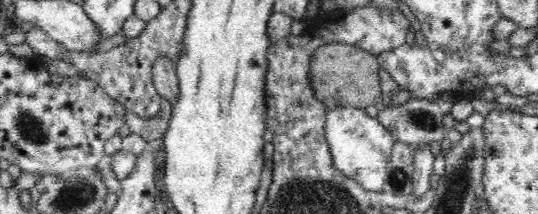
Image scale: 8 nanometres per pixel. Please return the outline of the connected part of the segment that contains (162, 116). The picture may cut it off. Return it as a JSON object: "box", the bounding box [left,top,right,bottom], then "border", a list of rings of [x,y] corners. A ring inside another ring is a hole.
{"box":[125,97,172,142],"border":[[[161,97],[161,111],[153,119],[142,119],[133,111],[126,111],[125,124],[127,124],[132,133],[143,137],[149,142],[156,139],[163,139],[169,128],[171,120],[172,104],[169,99]]]}

